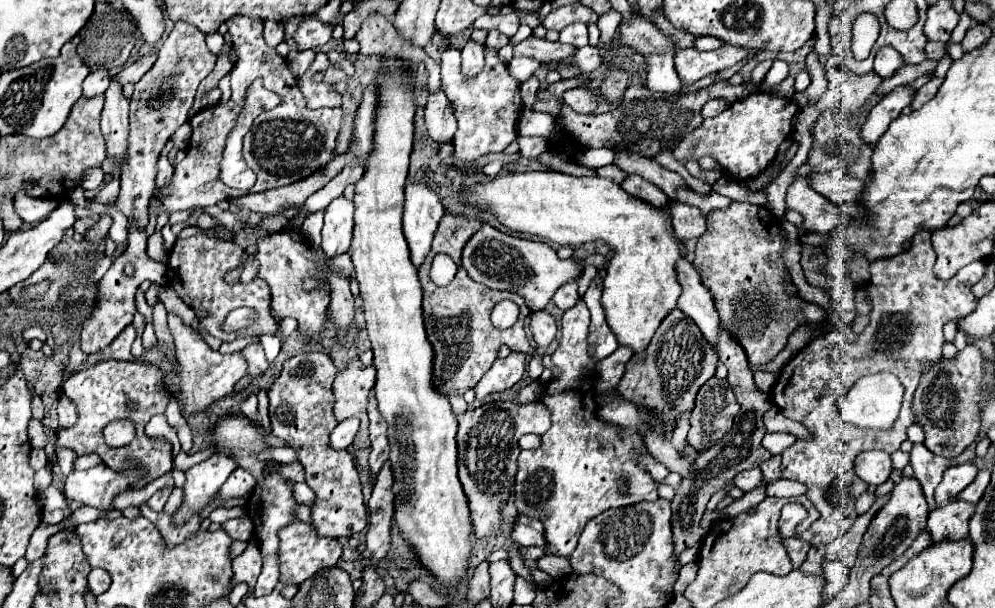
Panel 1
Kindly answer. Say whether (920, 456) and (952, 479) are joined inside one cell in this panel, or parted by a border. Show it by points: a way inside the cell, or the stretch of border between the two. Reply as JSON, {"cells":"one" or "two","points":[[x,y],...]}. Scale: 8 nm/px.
{"cells":"two","points":[[936,507],[933,498],[935,488],[937,488],[939,482],[941,482],[943,474],[951,466]]}

